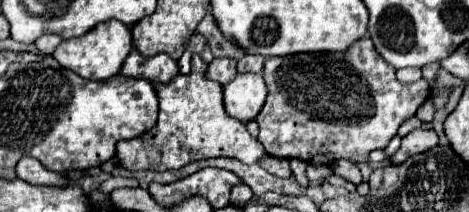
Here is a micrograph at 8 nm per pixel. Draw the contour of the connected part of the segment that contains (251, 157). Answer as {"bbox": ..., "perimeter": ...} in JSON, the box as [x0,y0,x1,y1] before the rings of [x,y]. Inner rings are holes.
{"bbox":[117,54,267,172],"perimeter":[[[199,54],[191,60],[191,74],[177,74],[167,84],[155,84],[155,92],[159,98],[159,120],[153,130],[117,142],[117,158],[119,164],[131,172],[135,170],[175,170],[183,168],[193,160],[203,158],[237,158],[245,164],[257,164],[267,156],[261,142],[253,138],[245,124],[231,118],[223,108],[223,86],[211,82],[207,76],[207,64]],[[163,154],[167,154],[167,162],[163,162]]]}

